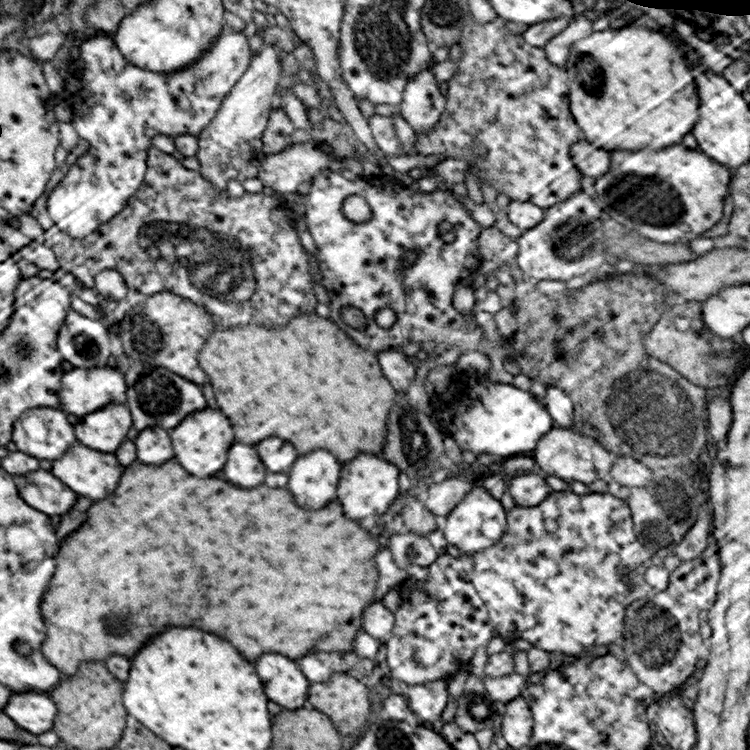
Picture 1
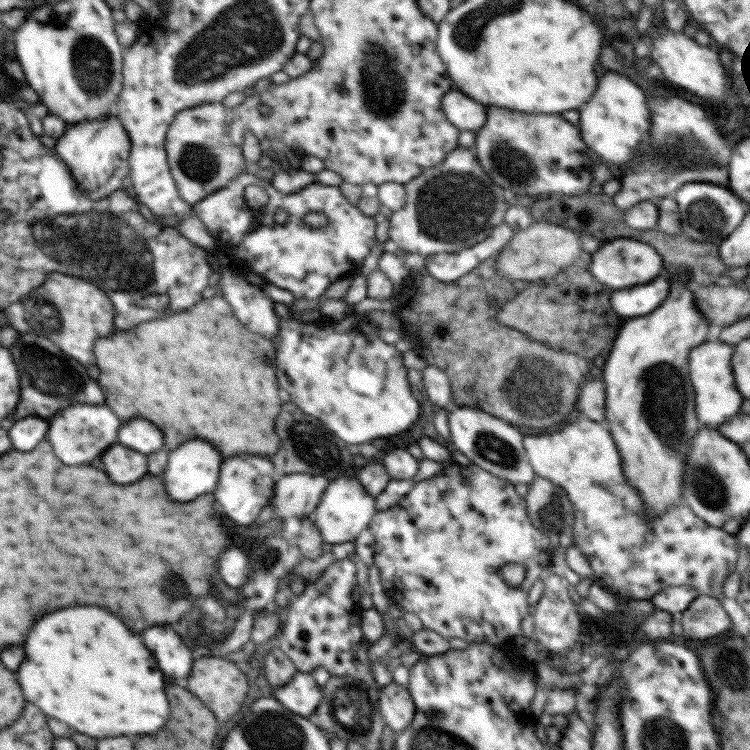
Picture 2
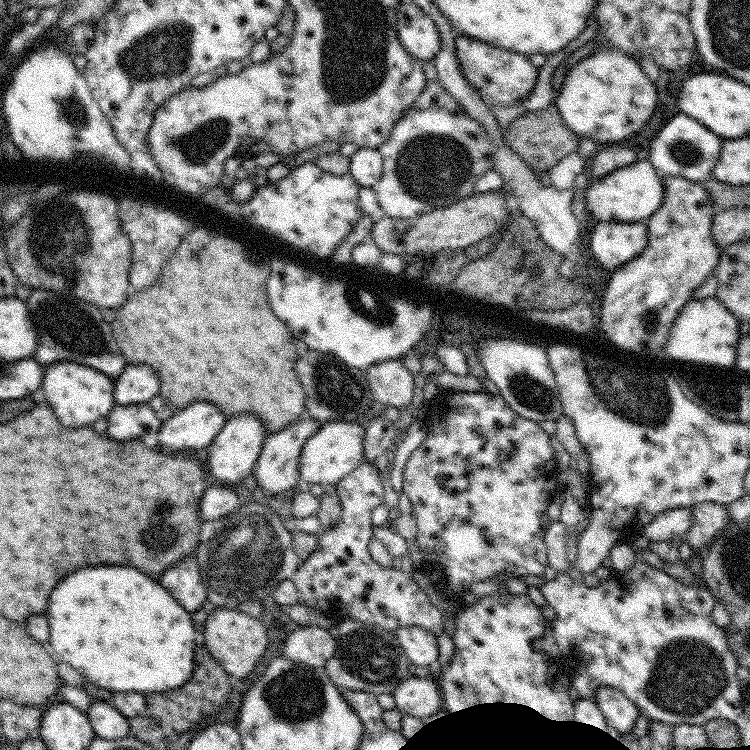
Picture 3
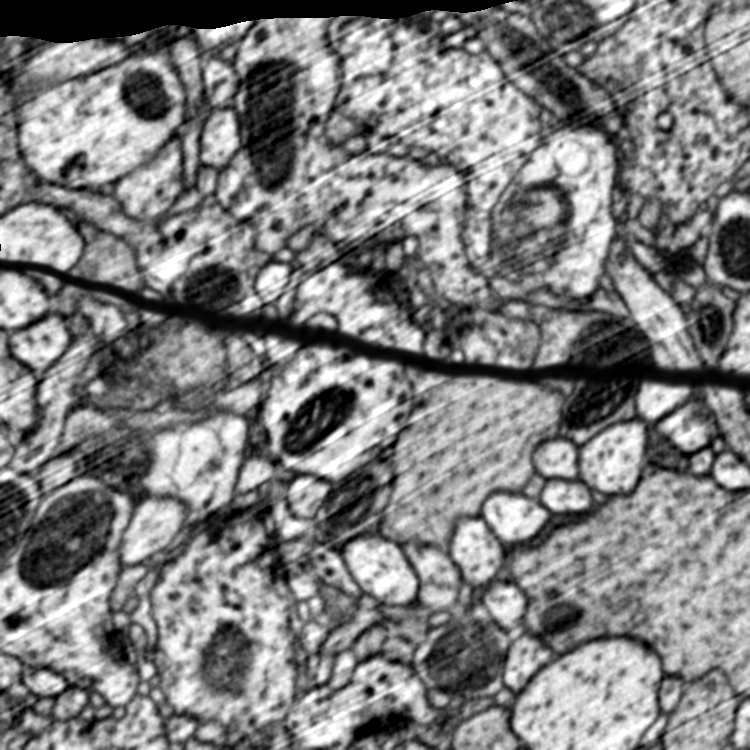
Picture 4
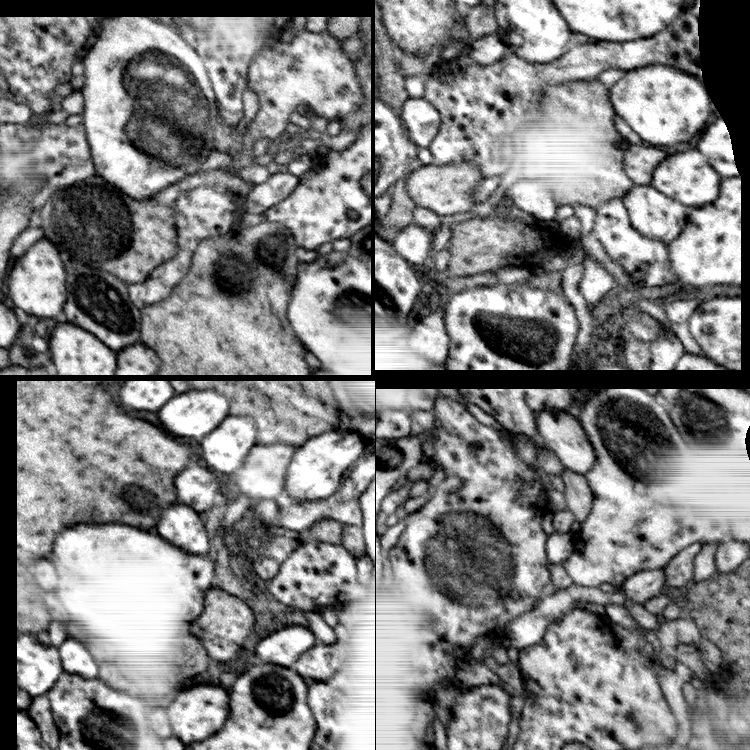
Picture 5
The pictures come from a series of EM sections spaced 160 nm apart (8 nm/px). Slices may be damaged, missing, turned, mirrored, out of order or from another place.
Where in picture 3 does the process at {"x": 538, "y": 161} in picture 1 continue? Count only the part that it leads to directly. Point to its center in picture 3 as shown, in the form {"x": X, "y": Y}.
{"x": 343, "y": 75}

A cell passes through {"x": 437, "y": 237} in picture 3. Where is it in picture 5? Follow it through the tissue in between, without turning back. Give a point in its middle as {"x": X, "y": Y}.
{"x": 448, "y": 190}

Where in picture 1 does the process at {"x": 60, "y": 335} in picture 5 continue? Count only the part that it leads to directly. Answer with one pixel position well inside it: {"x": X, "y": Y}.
{"x": 201, "y": 442}

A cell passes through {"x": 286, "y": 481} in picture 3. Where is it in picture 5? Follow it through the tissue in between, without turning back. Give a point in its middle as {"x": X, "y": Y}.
{"x": 264, "y": 476}

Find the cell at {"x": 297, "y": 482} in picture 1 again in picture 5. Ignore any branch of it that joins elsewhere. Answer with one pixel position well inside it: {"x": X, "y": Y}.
{"x": 194, "y": 414}

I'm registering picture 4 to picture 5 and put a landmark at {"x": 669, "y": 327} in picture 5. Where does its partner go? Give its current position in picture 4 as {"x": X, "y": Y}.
{"x": 21, "y": 447}

